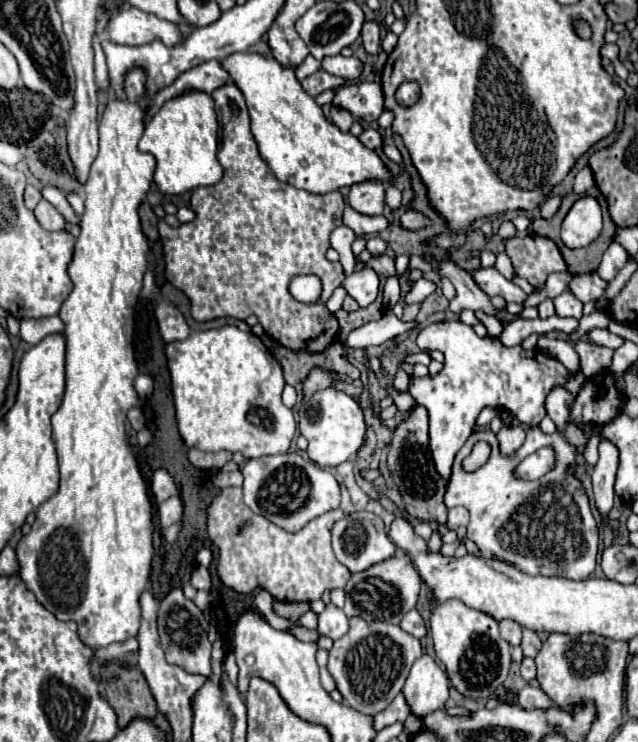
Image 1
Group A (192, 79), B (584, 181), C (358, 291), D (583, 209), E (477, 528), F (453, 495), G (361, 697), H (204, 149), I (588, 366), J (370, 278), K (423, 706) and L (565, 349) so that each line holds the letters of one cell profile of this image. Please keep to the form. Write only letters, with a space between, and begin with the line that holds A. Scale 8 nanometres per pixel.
A
B
C J
D
E F
G
H
I
K
L

